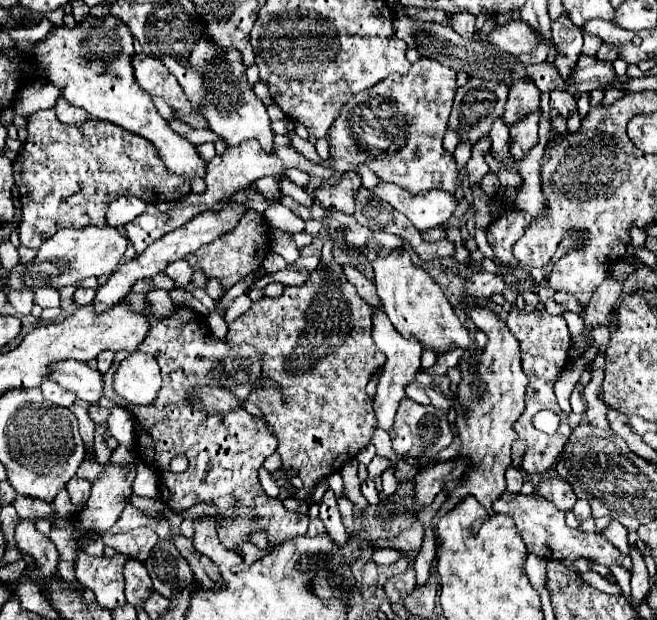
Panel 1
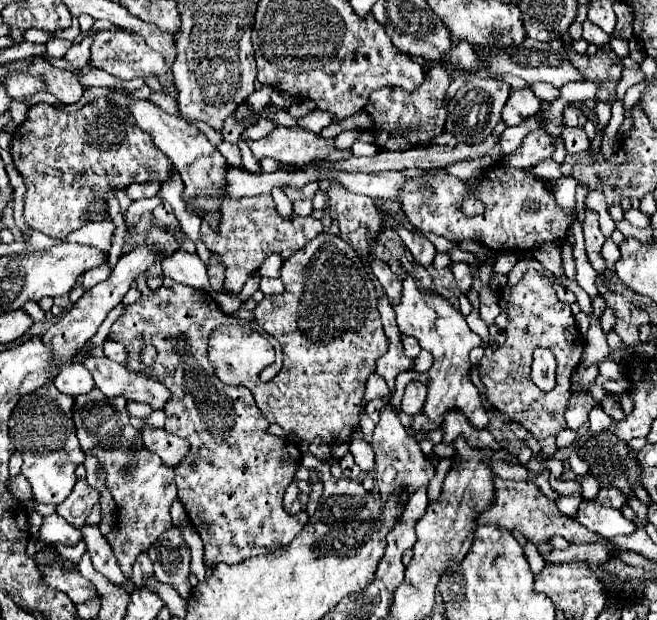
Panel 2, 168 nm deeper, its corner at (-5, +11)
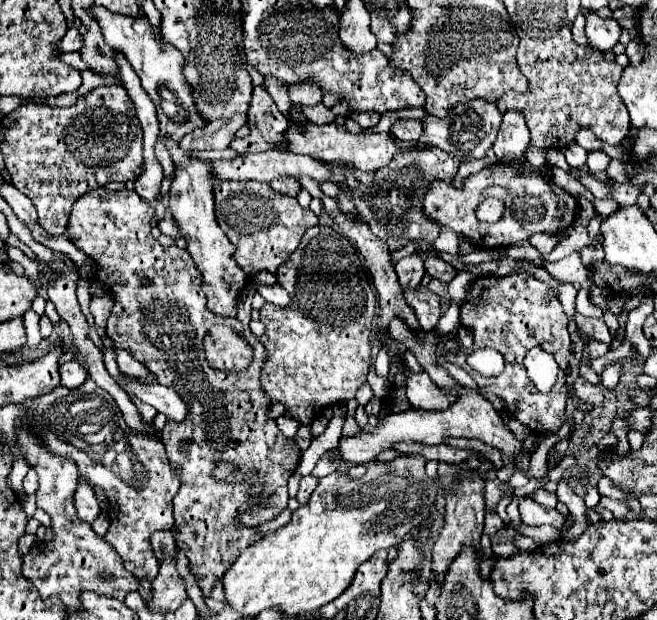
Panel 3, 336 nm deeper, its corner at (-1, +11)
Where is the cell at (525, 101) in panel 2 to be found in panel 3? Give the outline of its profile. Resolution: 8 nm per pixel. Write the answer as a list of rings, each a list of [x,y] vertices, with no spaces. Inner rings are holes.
[[[519,112],[503,114],[503,122],[493,144],[493,152],[503,164],[517,164],[523,162],[525,152],[529,148],[529,128],[525,126],[525,118]]]

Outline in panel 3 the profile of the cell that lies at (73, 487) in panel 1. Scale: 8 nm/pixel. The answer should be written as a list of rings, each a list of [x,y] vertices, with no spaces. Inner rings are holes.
[[[81,482],[75,492],[75,508],[79,512],[79,518],[87,524],[91,524],[99,516],[99,504],[95,500],[95,492],[85,482]]]

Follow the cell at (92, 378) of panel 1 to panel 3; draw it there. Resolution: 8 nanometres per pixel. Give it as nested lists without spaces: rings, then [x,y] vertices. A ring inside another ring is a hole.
[[[131,382],[131,384],[125,384],[123,390],[131,396],[137,396],[145,404],[151,404],[157,412],[165,414],[169,420],[183,422],[187,416],[187,404],[171,386],[161,386],[161,384],[143,386],[139,382]]]

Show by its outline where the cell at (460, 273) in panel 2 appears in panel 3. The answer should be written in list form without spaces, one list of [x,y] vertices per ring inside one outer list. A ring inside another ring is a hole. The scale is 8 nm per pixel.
[[[429,256],[429,258],[425,260],[425,274],[429,274],[431,278],[437,278],[437,280],[441,280],[441,282],[451,282],[457,272],[455,272],[455,268],[453,268],[451,264],[447,264],[445,260]]]

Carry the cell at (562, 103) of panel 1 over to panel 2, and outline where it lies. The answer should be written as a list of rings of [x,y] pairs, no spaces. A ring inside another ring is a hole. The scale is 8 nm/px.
[[[577,104],[565,108],[563,124],[565,124],[565,126],[583,126],[583,124],[585,124],[585,114],[579,110]]]

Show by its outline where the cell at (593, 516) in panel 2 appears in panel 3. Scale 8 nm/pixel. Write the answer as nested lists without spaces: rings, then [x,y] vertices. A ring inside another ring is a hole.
[[[523,498],[519,502],[519,516],[521,516],[521,522],[527,526],[551,524],[551,526],[561,530],[565,524],[565,516],[561,516],[557,510],[549,510],[545,506],[533,502],[531,498]]]

